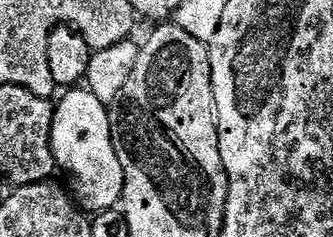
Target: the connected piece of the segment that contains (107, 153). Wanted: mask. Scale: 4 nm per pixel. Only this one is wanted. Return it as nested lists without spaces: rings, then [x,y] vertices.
[[[72,88],[65,94],[60,103],[55,103],[52,116],[52,151],[57,167],[72,177],[71,193],[85,211],[119,207],[124,197],[124,173],[114,148],[109,107],[87,88]]]

